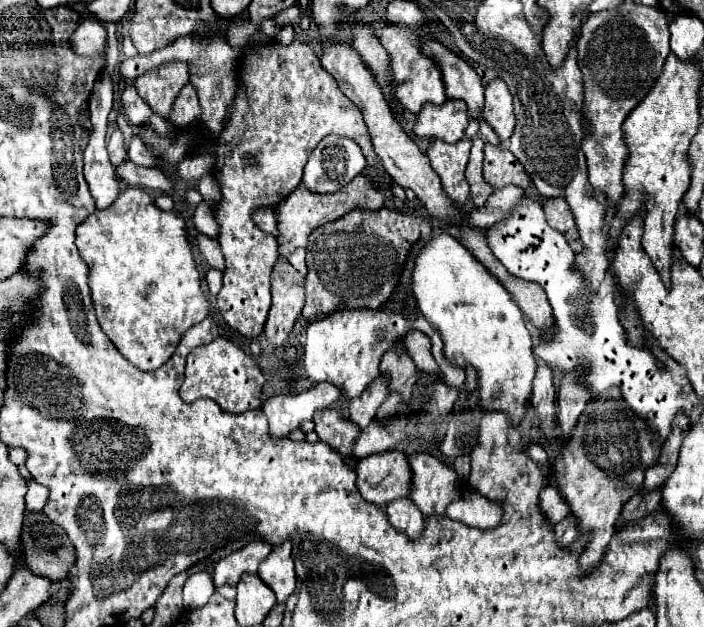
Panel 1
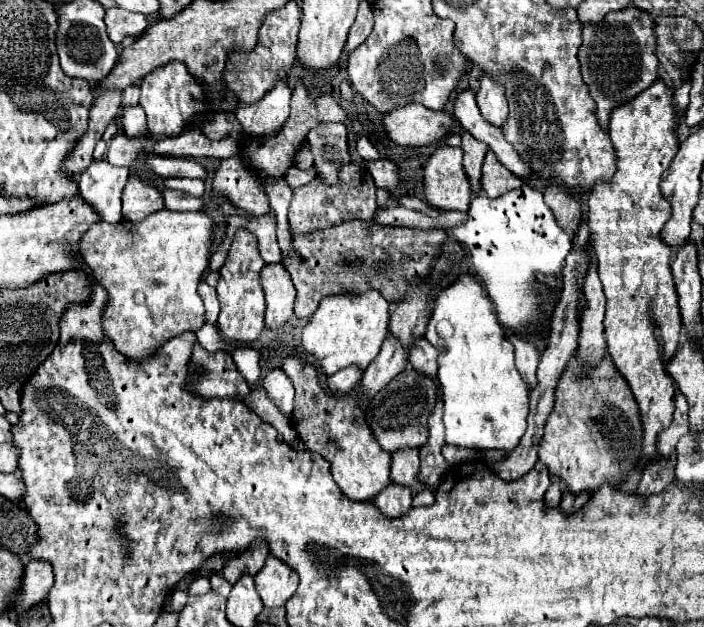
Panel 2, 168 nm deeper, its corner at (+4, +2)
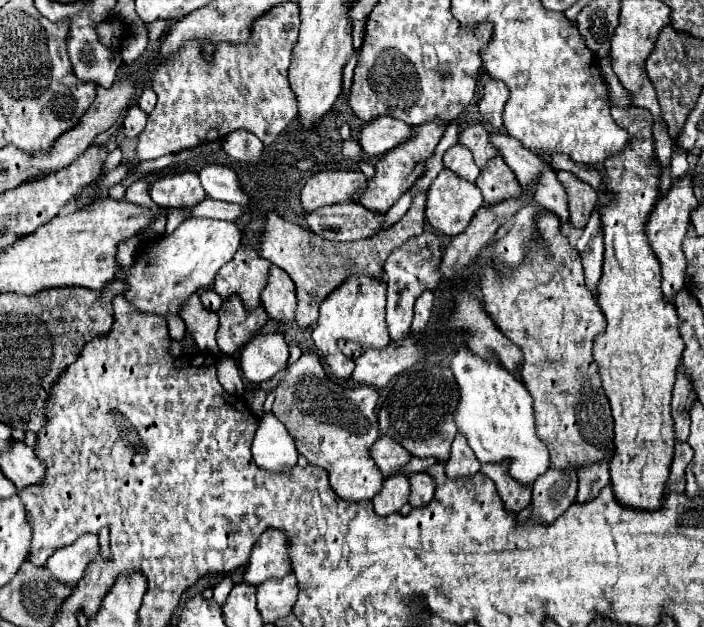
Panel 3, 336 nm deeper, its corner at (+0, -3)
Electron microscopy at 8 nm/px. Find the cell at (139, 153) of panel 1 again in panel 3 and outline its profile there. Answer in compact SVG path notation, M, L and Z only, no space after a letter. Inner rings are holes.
M221 164L205 166L199 172L199 178L201 178L201 186L205 188L209 198L235 202L235 204L241 204L241 206L245 206L249 202L247 194L243 194L243 190L239 188L235 172L221 166Z

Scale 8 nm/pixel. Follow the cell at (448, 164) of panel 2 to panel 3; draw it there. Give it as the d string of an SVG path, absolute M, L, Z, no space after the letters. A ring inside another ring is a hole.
M443 168L443 170L439 172L439 176L431 182L431 186L429 186L429 190L427 190L427 222L429 222L437 232L443 232L443 234L447 234L447 236L457 236L457 234L461 234L461 232L469 226L473 214L475 214L481 206L483 206L481 190L479 190L473 182L457 176L455 172L451 172L451 170L447 170L447 168Z

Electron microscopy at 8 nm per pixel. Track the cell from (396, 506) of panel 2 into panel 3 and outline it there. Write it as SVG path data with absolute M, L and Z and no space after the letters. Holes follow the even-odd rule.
M399 474L399 476L387 478L381 492L373 498L375 512L379 516L399 512L403 506L409 504L409 494L411 494L411 484L409 484L407 476Z

